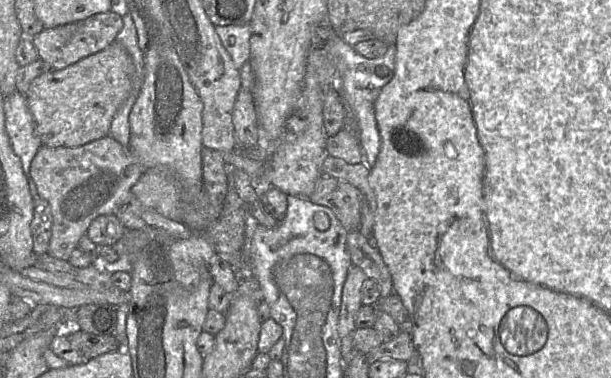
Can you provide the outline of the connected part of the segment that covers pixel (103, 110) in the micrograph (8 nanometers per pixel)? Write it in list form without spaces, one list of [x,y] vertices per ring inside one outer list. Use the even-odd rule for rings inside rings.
[[[114,41],[105,49],[64,69],[51,69],[35,78],[24,95],[42,145],[76,147],[109,135],[114,116],[131,92],[133,73],[134,63],[131,56],[120,43]]]

